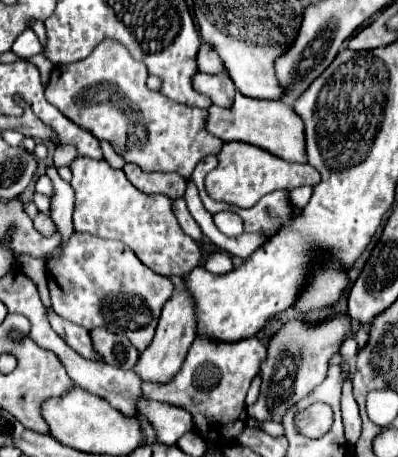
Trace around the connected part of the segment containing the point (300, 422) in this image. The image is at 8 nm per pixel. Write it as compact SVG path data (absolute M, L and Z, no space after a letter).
M314 403L296 413L294 425L296 425L298 433L310 435L312 439L316 439L316 437L322 437L324 433L328 433L328 429L332 427L332 417L334 415L332 415L330 405Z

